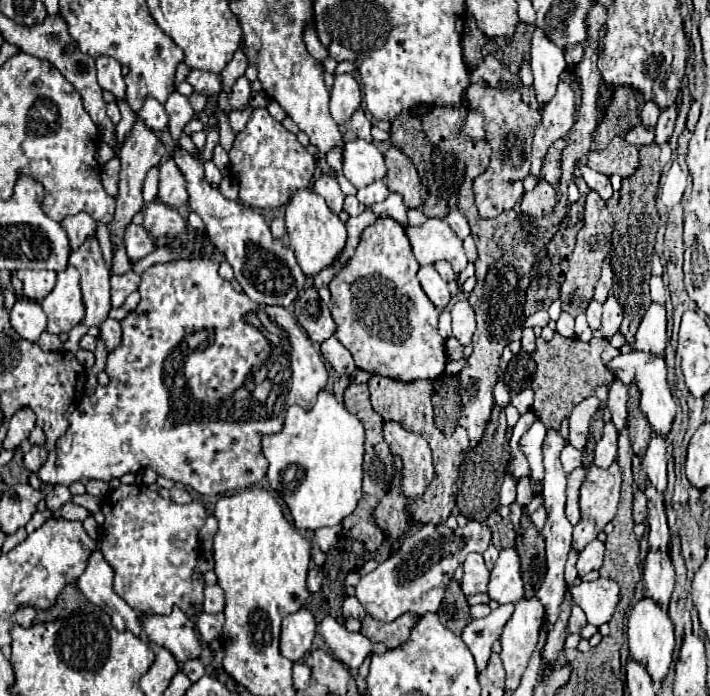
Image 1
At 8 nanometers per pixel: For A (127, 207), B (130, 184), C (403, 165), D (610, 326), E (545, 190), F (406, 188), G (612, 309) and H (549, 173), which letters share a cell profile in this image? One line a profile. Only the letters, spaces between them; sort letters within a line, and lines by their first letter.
A B
C F
D G
E
H

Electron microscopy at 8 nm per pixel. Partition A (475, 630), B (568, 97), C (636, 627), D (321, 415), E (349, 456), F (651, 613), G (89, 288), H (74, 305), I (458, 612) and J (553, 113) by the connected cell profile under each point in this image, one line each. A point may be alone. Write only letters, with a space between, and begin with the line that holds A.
A
B J
C F
D E
G
H
I

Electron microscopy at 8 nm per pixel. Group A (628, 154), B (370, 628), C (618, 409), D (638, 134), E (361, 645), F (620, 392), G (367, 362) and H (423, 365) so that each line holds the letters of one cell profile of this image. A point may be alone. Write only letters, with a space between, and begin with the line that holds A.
A
B
C F
D
E
G H

